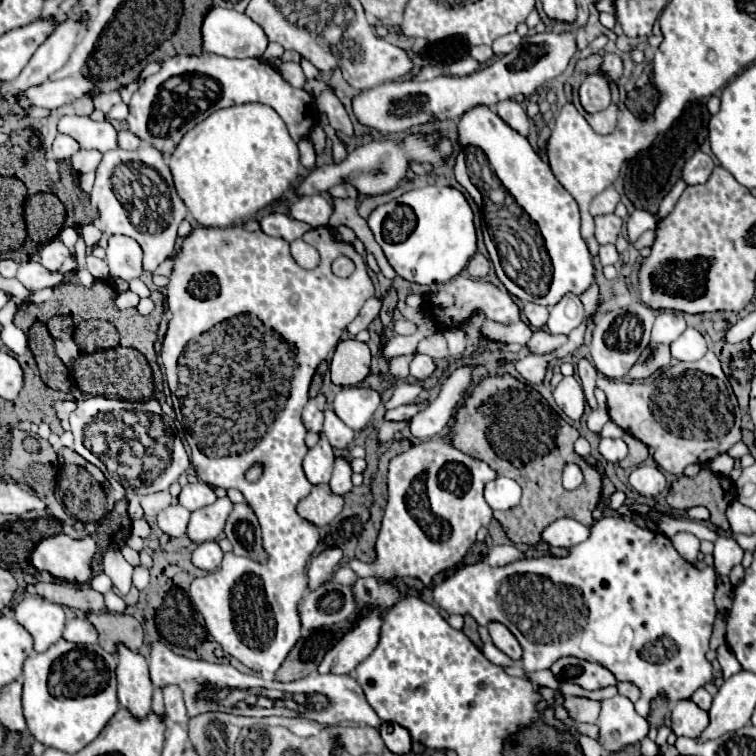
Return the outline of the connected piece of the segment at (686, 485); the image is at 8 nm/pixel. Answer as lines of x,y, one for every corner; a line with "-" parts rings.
701,469
695,477
679,477
667,493
667,503
679,511
703,505
711,511
711,523
719,531
729,531
725,509
733,501
733,493
733,481

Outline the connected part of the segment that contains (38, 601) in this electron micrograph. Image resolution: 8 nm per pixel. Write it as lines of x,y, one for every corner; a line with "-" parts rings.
23,597
15,605
15,619
31,633
35,651
47,651
61,639
65,625
65,611
57,603
49,603
43,597

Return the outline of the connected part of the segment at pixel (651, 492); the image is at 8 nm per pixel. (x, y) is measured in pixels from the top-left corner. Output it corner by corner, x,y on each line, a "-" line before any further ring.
639,465
629,475
631,487
643,497
655,497
665,489
665,477
655,465

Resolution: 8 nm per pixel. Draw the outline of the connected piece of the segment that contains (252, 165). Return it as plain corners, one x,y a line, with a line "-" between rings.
263,103
231,105
211,113
183,135
169,159
175,189
203,227
231,227
271,207
299,177
299,151
283,119

